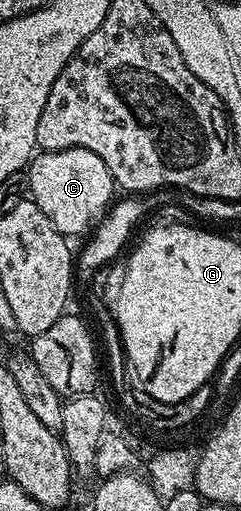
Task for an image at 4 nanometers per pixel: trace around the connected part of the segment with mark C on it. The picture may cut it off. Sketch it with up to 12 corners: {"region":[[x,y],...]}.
{"region":[[87,148],[47,150],[28,197],[66,236],[88,235],[115,198]]}

